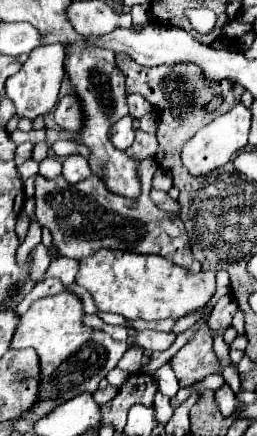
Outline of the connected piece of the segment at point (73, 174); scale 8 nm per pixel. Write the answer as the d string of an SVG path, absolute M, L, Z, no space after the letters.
M70 155L68 159L64 159L62 163L62 177L68 183L78 183L86 177L92 175L92 169L88 165L88 161L82 155Z

